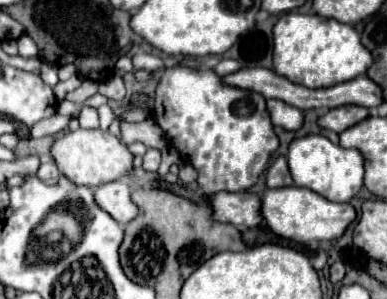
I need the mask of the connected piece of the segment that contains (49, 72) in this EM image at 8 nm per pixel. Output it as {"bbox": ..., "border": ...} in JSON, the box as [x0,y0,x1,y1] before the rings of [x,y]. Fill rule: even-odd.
{"bbox":[39,62,59,88],"border":[[[47,62],[41,64],[39,76],[41,76],[43,82],[47,82],[47,86],[51,86],[51,88],[55,88],[57,82],[59,82],[59,78],[57,78],[57,66],[51,66],[51,64],[47,64]]]}

